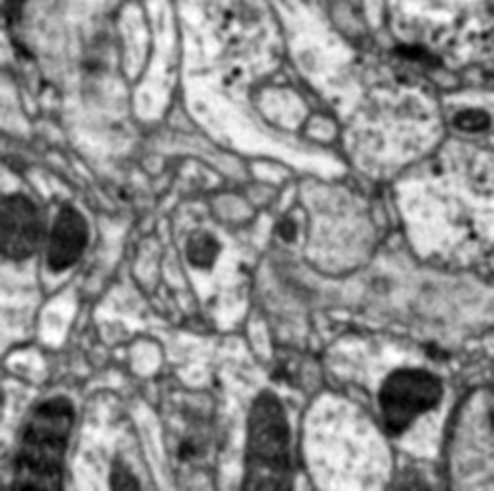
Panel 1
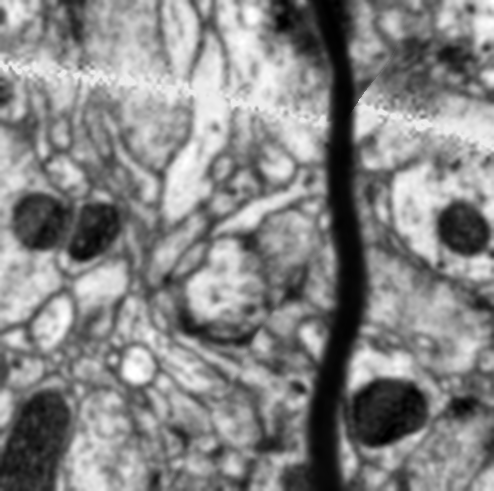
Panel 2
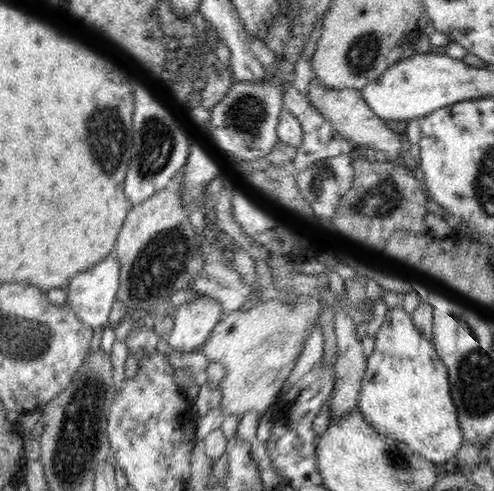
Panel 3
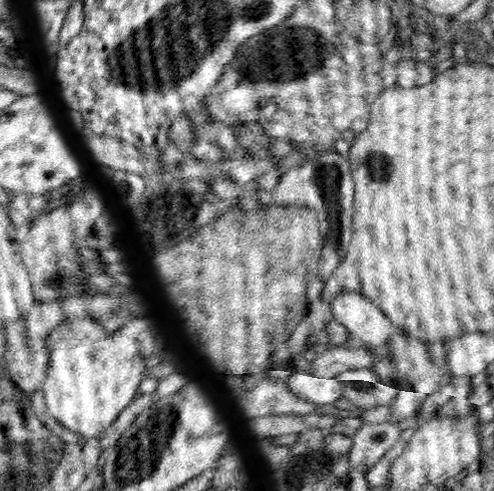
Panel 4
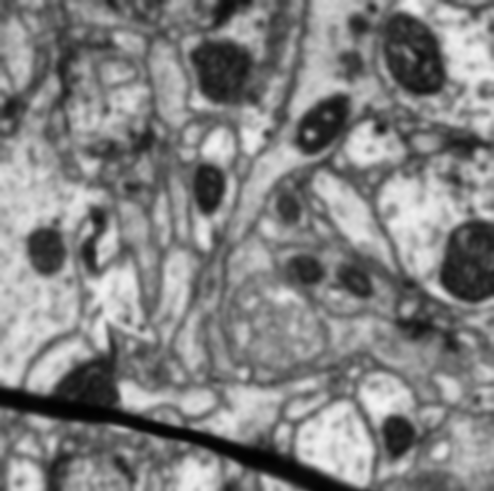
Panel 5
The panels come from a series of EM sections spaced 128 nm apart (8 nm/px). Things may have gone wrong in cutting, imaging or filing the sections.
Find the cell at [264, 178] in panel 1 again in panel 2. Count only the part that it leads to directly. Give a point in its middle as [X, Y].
[311, 181]

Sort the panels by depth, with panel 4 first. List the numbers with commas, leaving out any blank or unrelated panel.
4, 5, 3, 2, 1

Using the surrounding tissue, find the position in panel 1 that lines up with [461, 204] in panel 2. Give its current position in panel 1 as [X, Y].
[465, 182]

